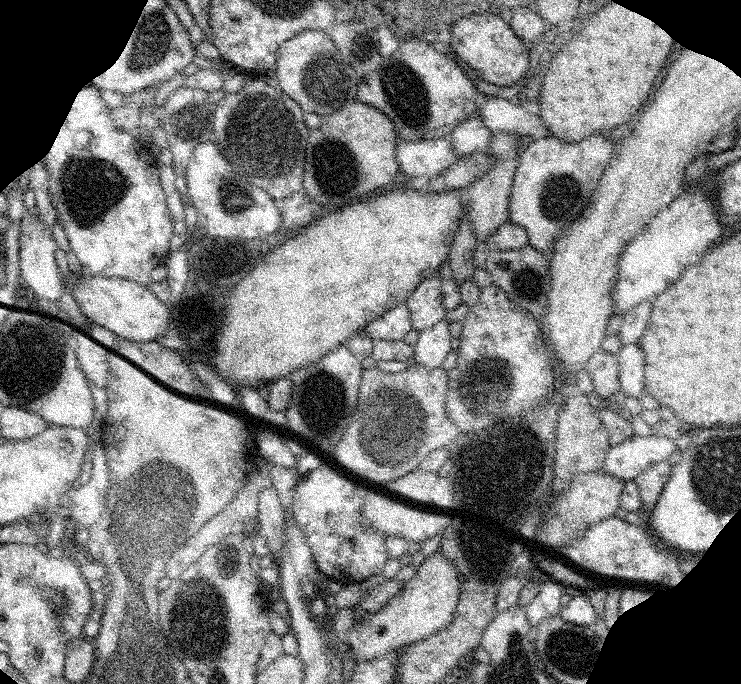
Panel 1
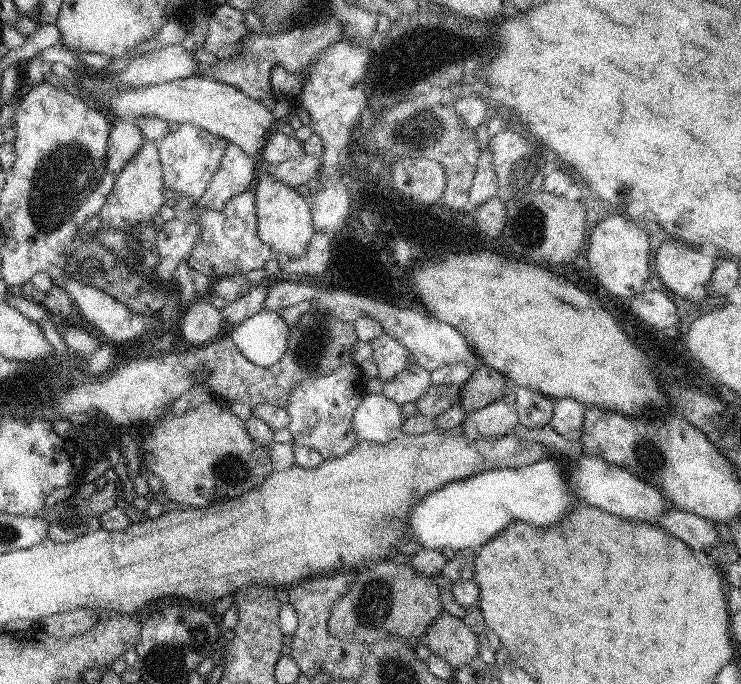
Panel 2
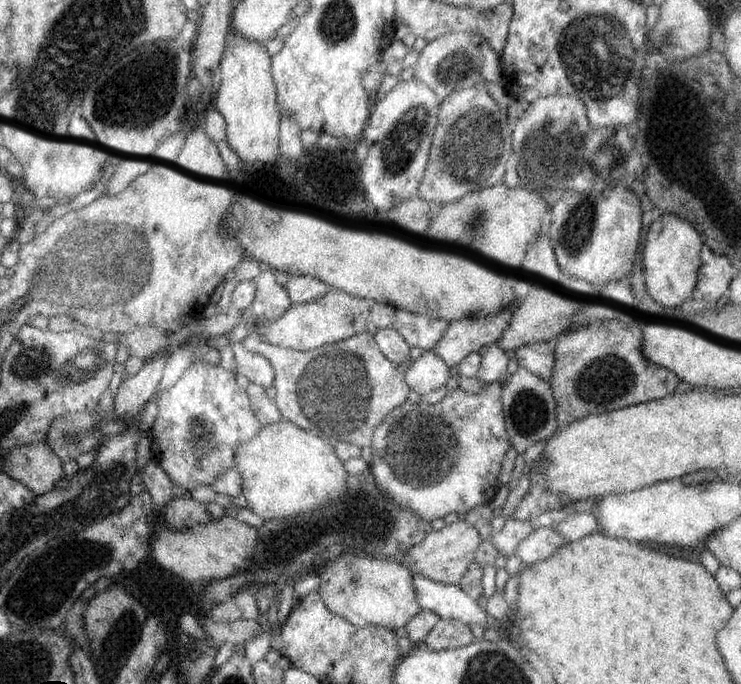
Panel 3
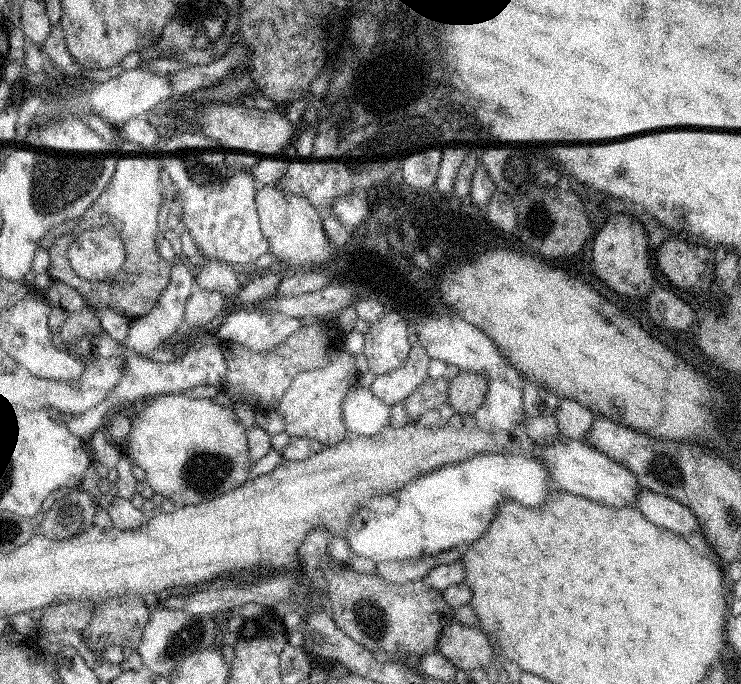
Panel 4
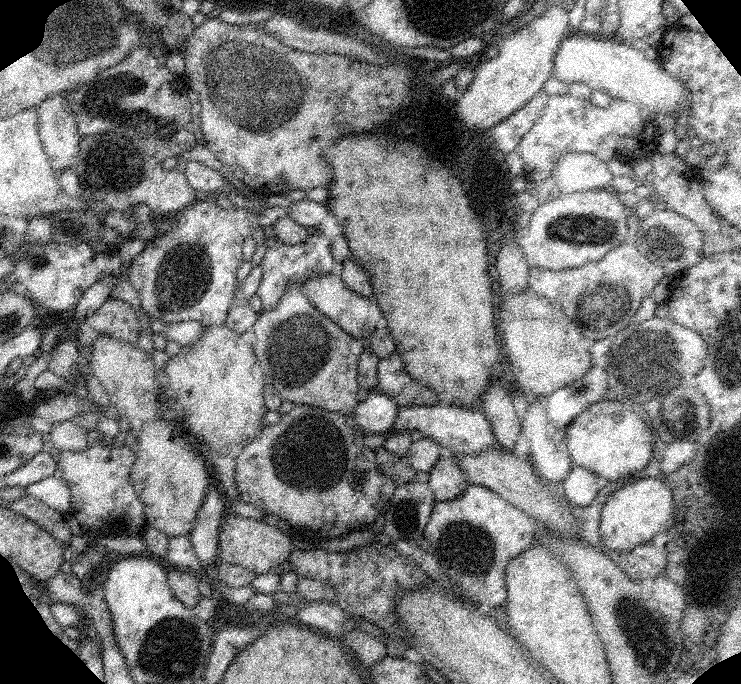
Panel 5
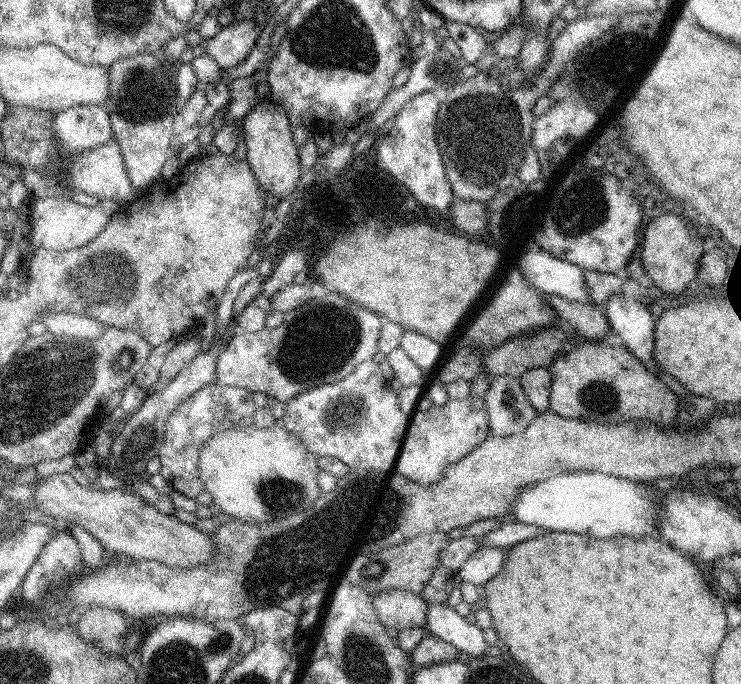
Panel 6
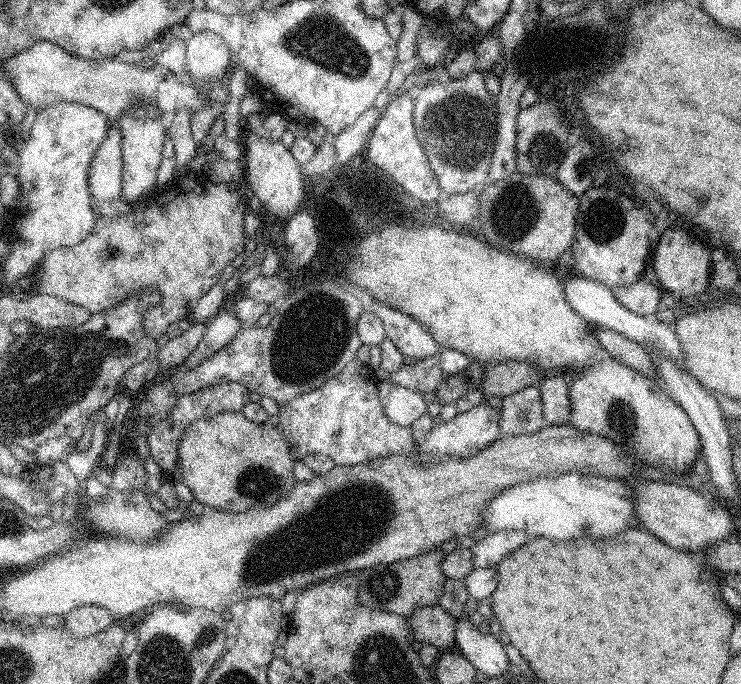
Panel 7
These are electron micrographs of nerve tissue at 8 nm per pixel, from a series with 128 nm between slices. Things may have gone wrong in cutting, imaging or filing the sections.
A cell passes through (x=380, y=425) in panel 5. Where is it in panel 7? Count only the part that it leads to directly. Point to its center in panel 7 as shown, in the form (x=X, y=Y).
(x=403, y=407)

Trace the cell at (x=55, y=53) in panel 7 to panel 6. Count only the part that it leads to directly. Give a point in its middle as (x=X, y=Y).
(x=42, y=77)

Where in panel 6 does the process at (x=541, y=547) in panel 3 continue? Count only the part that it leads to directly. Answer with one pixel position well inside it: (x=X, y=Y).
(x=487, y=562)

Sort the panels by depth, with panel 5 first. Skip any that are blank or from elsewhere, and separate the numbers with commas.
5, 3, 1, 6, 7, 2, 4

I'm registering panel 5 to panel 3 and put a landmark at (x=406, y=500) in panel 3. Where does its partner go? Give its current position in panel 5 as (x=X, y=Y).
(x=261, y=470)

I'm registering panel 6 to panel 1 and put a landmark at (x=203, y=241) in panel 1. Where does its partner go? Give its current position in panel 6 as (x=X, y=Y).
(x=367, y=153)

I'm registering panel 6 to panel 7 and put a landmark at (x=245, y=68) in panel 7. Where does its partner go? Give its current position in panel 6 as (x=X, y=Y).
(x=254, y=73)

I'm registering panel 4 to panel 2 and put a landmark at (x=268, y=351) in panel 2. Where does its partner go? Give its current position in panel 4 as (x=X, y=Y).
(x=268, y=344)

